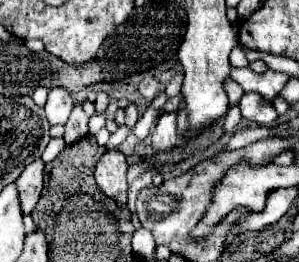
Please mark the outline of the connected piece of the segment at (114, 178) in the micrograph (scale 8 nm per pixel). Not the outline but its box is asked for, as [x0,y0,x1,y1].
[96,150,126,208]

